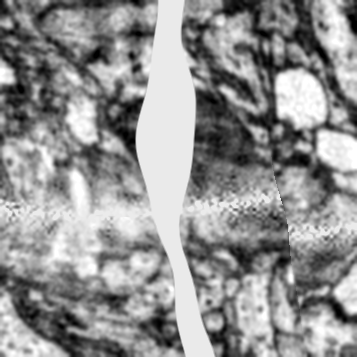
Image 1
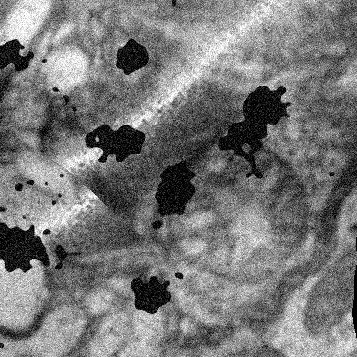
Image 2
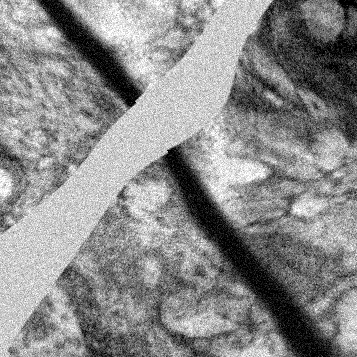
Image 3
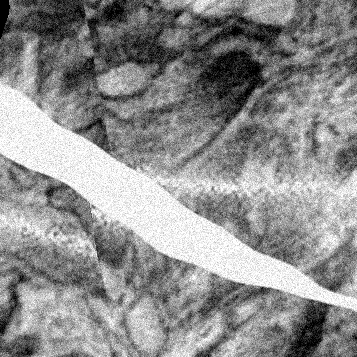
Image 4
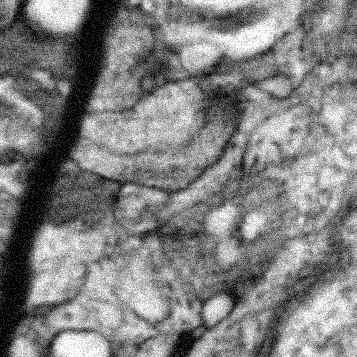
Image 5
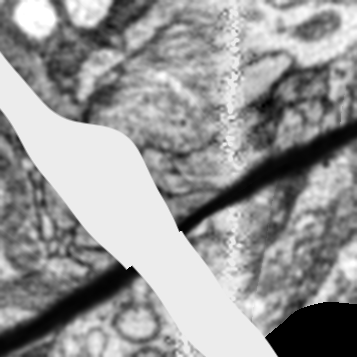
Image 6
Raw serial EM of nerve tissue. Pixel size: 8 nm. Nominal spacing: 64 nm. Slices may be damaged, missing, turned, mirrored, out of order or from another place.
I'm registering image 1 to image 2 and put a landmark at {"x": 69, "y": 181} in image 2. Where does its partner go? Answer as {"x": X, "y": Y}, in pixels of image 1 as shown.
{"x": 340, "y": 185}

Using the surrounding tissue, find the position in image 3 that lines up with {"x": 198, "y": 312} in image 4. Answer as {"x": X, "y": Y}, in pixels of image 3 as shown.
{"x": 188, "y": 287}

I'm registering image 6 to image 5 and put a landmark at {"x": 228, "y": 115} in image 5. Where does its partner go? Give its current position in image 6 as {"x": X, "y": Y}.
{"x": 261, "y": 152}

